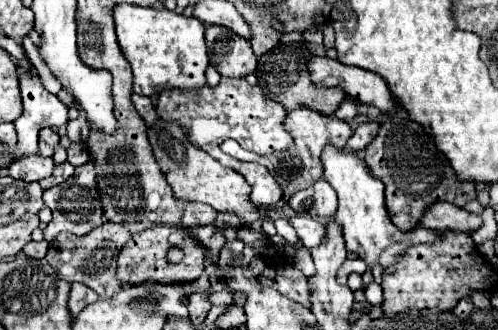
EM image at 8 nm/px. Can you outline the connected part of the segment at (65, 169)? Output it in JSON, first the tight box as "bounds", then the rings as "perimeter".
{"bounds":[40,161,74,189],"perimeter":[[[64,161],[64,163],[56,165],[56,167],[54,167],[54,173],[52,173],[50,177],[42,179],[40,185],[42,185],[42,189],[48,189],[48,187],[54,187],[54,185],[60,185],[60,183],[66,181],[72,173],[74,173],[74,165],[68,163],[68,161]]]}

